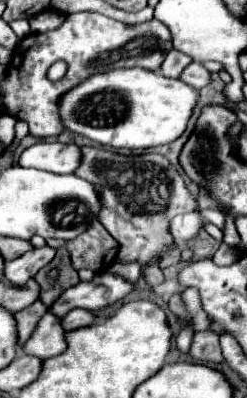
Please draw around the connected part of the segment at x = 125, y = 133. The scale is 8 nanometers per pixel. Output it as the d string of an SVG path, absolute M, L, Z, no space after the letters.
M113 69L97 73L61 97L59 111L65 129L83 135L99 145L147 149L175 141L187 129L187 121L197 105L199 91L181 79L169 79L161 73L135 69Z

